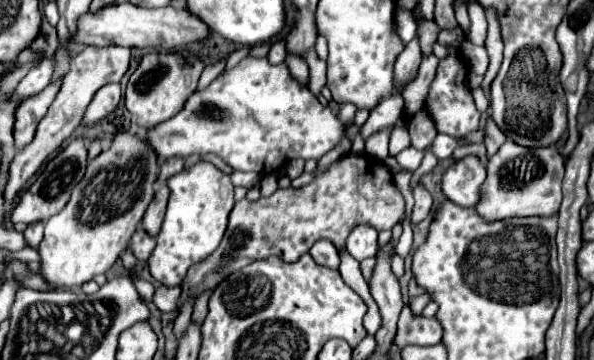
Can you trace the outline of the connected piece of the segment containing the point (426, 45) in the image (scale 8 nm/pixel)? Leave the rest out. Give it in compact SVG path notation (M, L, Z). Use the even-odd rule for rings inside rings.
M419 21L419 39L421 39L421 51L423 53L431 53L431 45L437 41L439 35L439 27L435 21Z

